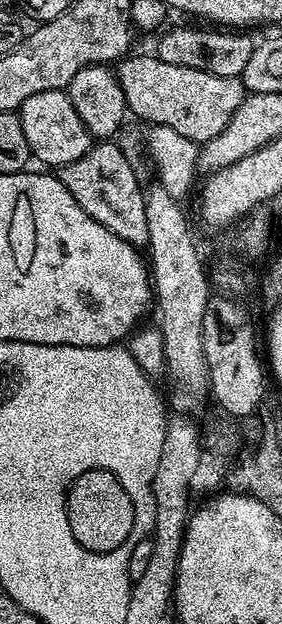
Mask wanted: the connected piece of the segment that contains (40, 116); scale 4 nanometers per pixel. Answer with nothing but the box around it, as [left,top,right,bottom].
[18,90,94,170]

